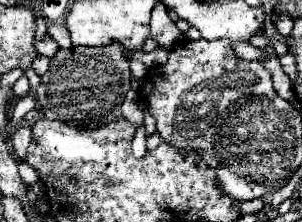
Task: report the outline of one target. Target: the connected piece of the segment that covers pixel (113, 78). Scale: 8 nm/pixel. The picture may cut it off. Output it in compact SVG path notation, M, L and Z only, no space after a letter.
M111 43L109 47L59 47L49 63L47 73L41 77L41 83L37 87L37 101L47 119L59 119L77 129L93 129L109 125L113 119L121 117L121 103L129 91L129 83L129 61L121 55L121 47L117 47L117 43Z

